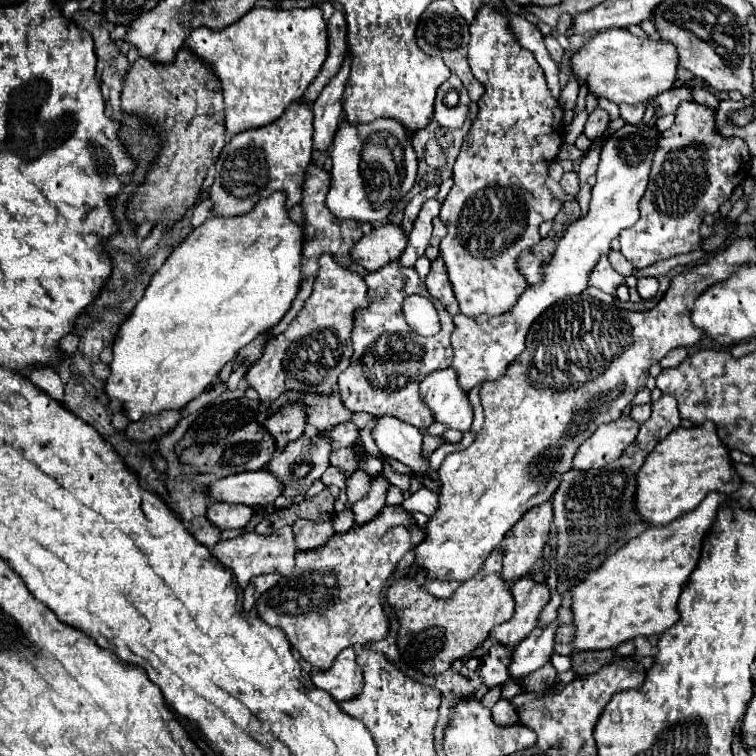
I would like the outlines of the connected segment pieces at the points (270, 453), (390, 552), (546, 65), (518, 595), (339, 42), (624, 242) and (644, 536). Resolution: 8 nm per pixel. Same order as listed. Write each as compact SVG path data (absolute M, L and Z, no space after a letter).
M226 390L198 414L184 438L176 444L180 462L196 466L200 474L216 474L218 478L264 468L274 458L276 444L270 432L258 424L258 408L260 400L254 390Z
M384 506L382 512L366 524L356 524L344 534L334 534L322 548L310 552L296 552L296 568L290 576L284 576L274 588L264 592L258 600L258 616L272 626L284 630L288 642L300 652L304 660L320 670L328 670L336 656L354 644L368 644L382 640L388 634L390 618L384 612L382 590L394 572L402 556L424 540L422 528L416 524L410 512L402 506Z
M506 12L506 14L508 14L508 20L510 20L510 28L518 36L518 44L522 44L524 48L528 48L536 56L540 68L546 74L546 82L548 82L550 94L558 100L560 92L562 92L560 78L558 78L558 66L554 64L554 60L550 58L550 54L548 54L548 50L544 46L542 32L532 22L528 22L526 18L522 18L518 14L510 14L510 12Z
M528 572L528 576L520 576L512 584L512 594L516 600L514 616L508 622L498 624L490 632L492 638L508 648L520 644L538 626L540 612L550 600L548 582L544 580L542 584L534 584L534 572Z
M334 12L328 20L328 58L316 76L316 80L310 84L310 88L304 92L304 98L308 102L314 102L322 88L330 82L330 78L338 72L346 58L348 42L346 42L346 16L344 12Z
M682 102L676 110L676 122L670 130L662 132L658 150L654 154L654 170L648 190L642 198L642 218L620 232L620 252L630 260L634 268L646 268L658 260L666 260L678 254L698 250L704 242L700 236L700 224L706 214L716 214L718 208L730 198L732 190L742 184L750 170L750 154L746 142L740 138L722 138L714 128L714 110L696 102Z
M710 492L694 512L686 512L686 516L680 516L674 524L648 528L572 588L576 638L572 644L556 644L556 654L572 656L580 650L616 648L636 636L648 638L674 626L680 618L678 598L682 588L688 584L690 574L698 564L702 542L716 522L718 510L726 506L728 500L728 496Z

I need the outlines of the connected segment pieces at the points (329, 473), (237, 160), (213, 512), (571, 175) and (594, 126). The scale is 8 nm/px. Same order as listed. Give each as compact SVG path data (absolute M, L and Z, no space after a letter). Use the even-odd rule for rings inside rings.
M330 466L326 472L324 472L324 476L322 476L322 480L324 480L324 484L328 486L328 484L336 484L336 486L344 486L344 478L342 478L342 474L340 474L340 470L338 468L334 468L334 466Z
M298 98L294 106L286 108L286 112L274 120L274 124L232 136L216 160L218 176L210 186L210 198L214 200L216 214L240 216L250 212L266 188L270 188L270 194L284 190L288 194L288 208L298 204L302 198L300 186L304 184L306 168L312 162L312 122L314 114L310 104L302 104L302 98Z
M212 502L208 506L206 518L216 524L220 530L230 530L230 528L244 528L254 510L252 506L246 504L228 504L228 502Z
M564 172L562 180L560 180L560 186L562 186L562 190L564 190L568 196L576 196L578 190L580 190L578 174L576 174L576 172Z
M598 106L594 112L590 112L588 122L586 122L586 128L584 128L584 134L586 134L590 140L594 140L596 136L602 136L602 134L604 134L608 122L610 122L610 120L608 120L608 112Z

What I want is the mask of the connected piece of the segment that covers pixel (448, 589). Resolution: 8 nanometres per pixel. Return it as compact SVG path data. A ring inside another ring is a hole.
M426 580L426 584L424 584L424 588L426 588L430 594L440 596L440 598L452 596L458 586L460 586L460 584L454 582L454 580L452 580L452 582L450 582L450 580Z

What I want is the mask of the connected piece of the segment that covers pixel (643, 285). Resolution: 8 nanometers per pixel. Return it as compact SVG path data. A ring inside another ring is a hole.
M640 278L638 280L638 292L644 300L650 300L658 292L658 280L656 278Z

